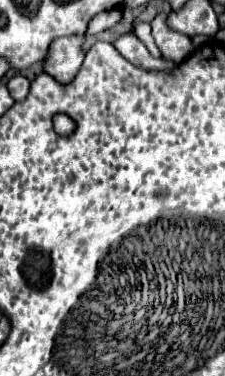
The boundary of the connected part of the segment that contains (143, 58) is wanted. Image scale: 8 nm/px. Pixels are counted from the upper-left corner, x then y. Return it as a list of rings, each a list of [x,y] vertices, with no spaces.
[[[124,33],[120,35],[116,41],[114,41],[114,47],[134,65],[138,67],[144,67],[144,69],[172,69],[174,65],[170,61],[164,61],[164,59],[154,59],[148,49],[144,47],[144,43],[132,33]]]

